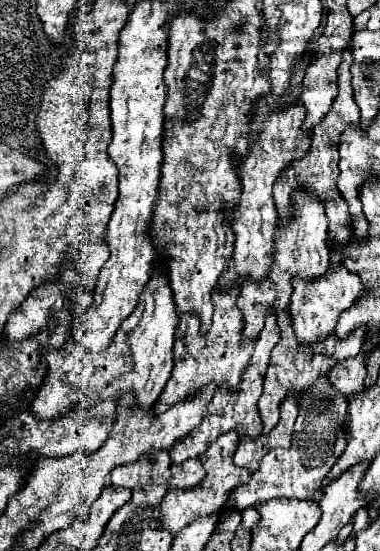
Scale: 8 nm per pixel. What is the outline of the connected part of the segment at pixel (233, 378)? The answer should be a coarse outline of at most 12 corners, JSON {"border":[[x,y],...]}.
{"border":[[215,290],[213,326],[181,314],[173,372],[153,416],[211,382],[239,390],[241,344],[239,290]]}

